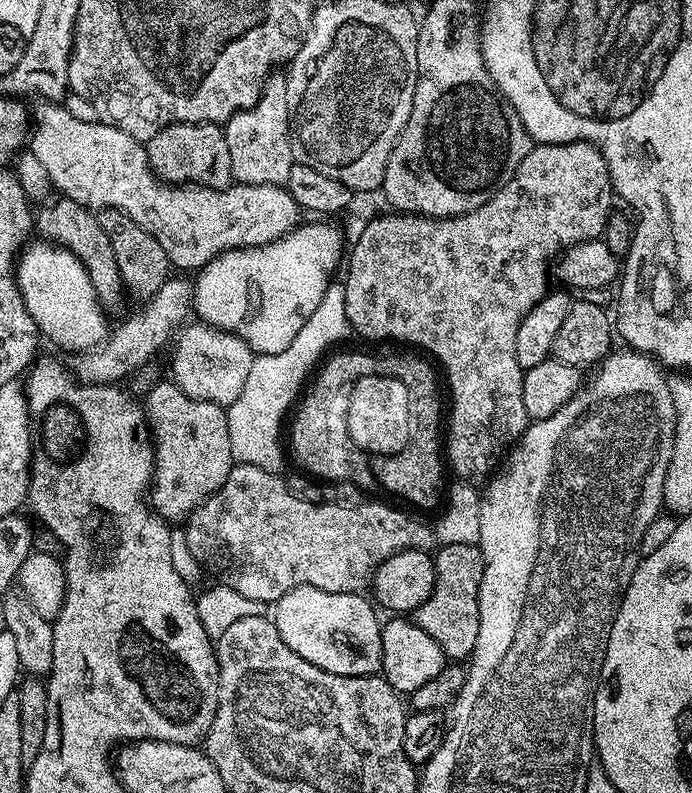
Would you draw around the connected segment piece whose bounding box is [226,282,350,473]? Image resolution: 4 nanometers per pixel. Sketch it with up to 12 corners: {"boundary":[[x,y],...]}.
{"boundary":[[329,284],[278,354],[257,355],[226,408],[241,465],[281,471],[280,427],[331,344],[349,332]]}

